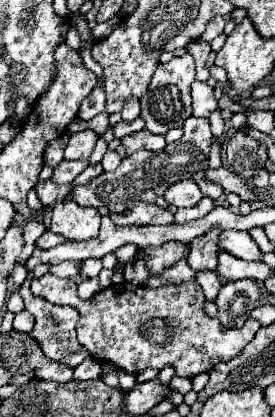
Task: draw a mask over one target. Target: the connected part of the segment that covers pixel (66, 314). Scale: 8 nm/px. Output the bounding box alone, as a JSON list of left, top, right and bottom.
[19,271,89,367]

